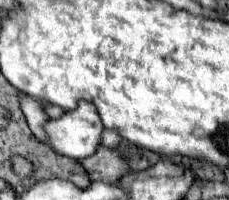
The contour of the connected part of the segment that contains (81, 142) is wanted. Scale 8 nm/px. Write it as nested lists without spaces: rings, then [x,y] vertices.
[[[80,100],[78,108],[64,112],[56,120],[44,124],[46,140],[56,154],[82,160],[94,154],[100,146],[102,120],[98,110],[88,100]]]

